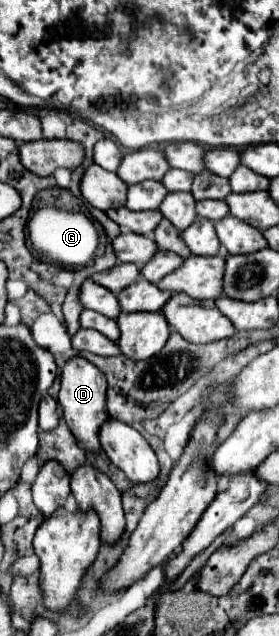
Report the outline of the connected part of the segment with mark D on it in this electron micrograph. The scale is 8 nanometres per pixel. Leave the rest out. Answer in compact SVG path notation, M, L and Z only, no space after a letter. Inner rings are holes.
M74 356L62 368L60 380L62 380L62 386L60 386L58 402L64 410L64 420L68 422L72 434L78 438L78 442L84 444L86 450L98 450L100 448L98 430L100 430L100 424L108 418L108 412L106 412L106 386L108 386L106 376L92 362L86 362L86 358Z

